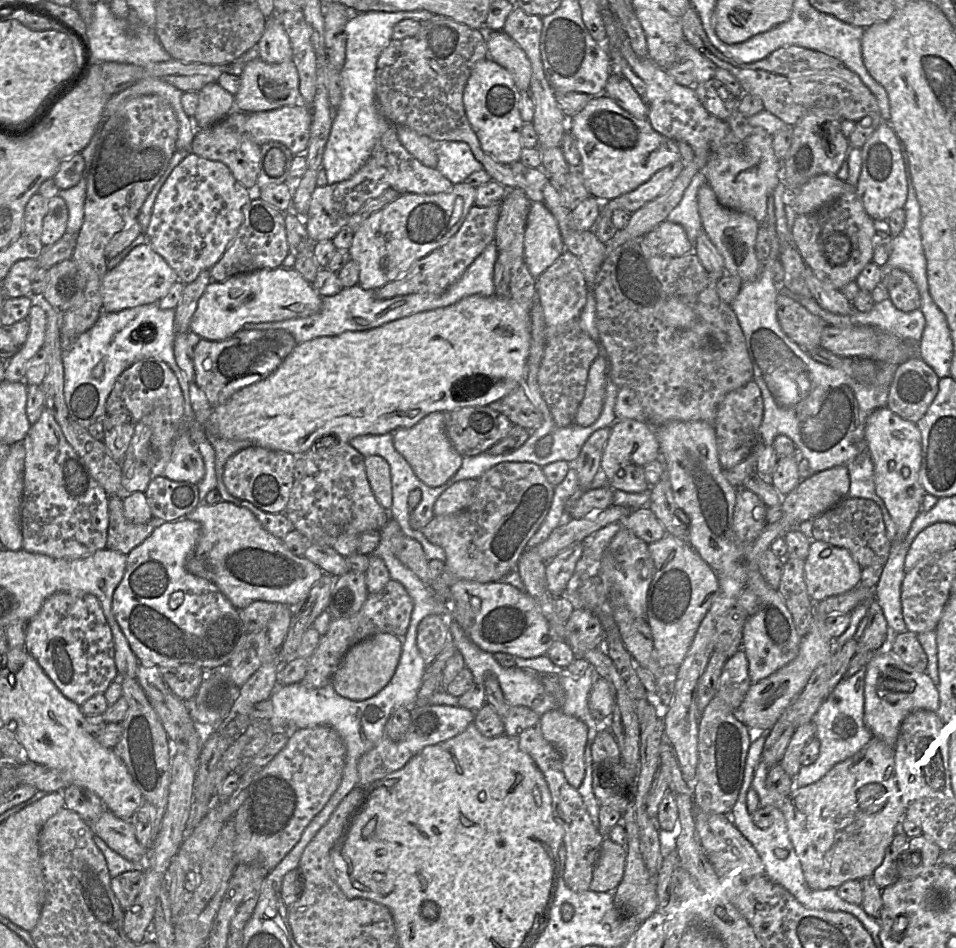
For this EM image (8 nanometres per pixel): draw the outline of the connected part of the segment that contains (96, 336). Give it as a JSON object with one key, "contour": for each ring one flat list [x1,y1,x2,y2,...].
{"contour":[[158,302,114,313,102,312,93,327,78,336,70,350,63,351,64,396,71,419,88,429,98,417,106,414,107,398,122,372,143,359,156,359,165,362,179,382,184,407,182,424,186,423,187,431,187,424,196,422,196,419,189,397,190,383,174,357,173,344,177,333,174,320,175,309,160,309]]}

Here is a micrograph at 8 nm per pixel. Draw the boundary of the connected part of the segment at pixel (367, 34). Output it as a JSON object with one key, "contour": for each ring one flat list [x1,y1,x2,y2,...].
{"contour":[[376,11,356,14,347,22,345,63,340,71,342,100,336,109,322,157,328,185,352,177,368,160,380,136,393,126,379,111,375,72,381,52,391,41,394,26,404,19,415,19,422,23,435,16,438,15,428,11]]}

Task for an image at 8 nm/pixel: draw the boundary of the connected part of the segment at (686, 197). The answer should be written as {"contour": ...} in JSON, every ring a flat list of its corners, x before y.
{"contour":[[701,172,696,173,685,189,680,202,666,218,666,221,683,227,688,240,693,246,696,243,699,232,702,230,698,212,697,192,700,186,705,183,707,183,705,176]]}

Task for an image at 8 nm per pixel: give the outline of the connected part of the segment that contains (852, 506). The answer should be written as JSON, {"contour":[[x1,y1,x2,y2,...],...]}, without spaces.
{"contour":[[845,497,838,504,812,519,812,539,829,543,848,550,853,559,862,567,885,565,892,542,886,536,886,528,880,507,872,500,865,498]]}

